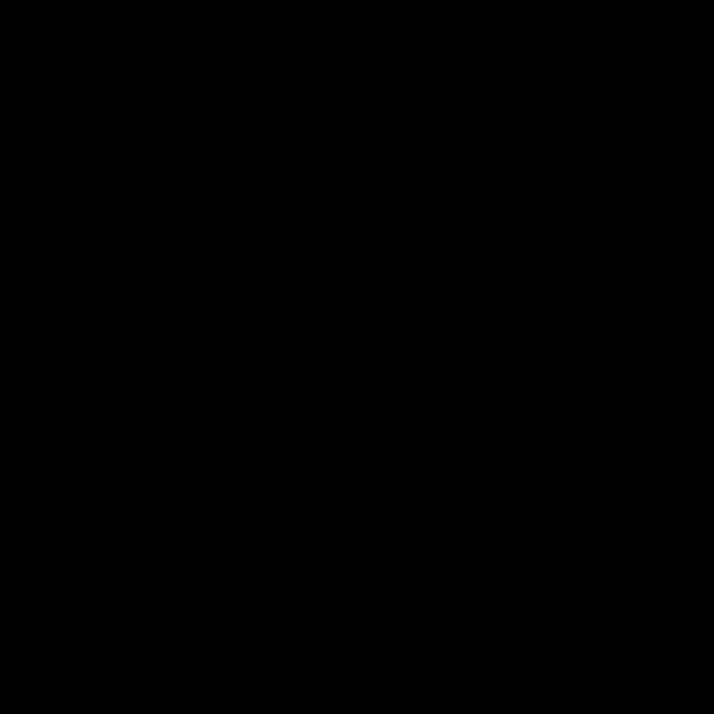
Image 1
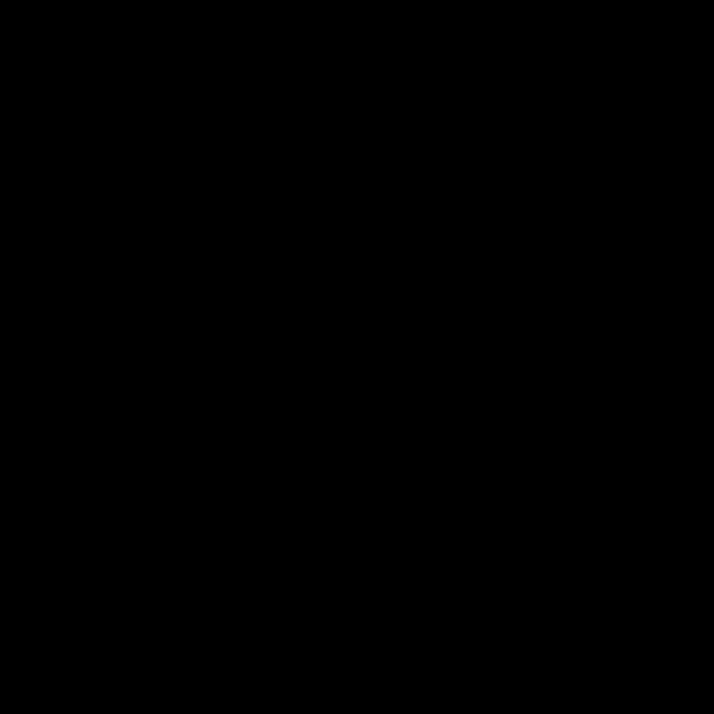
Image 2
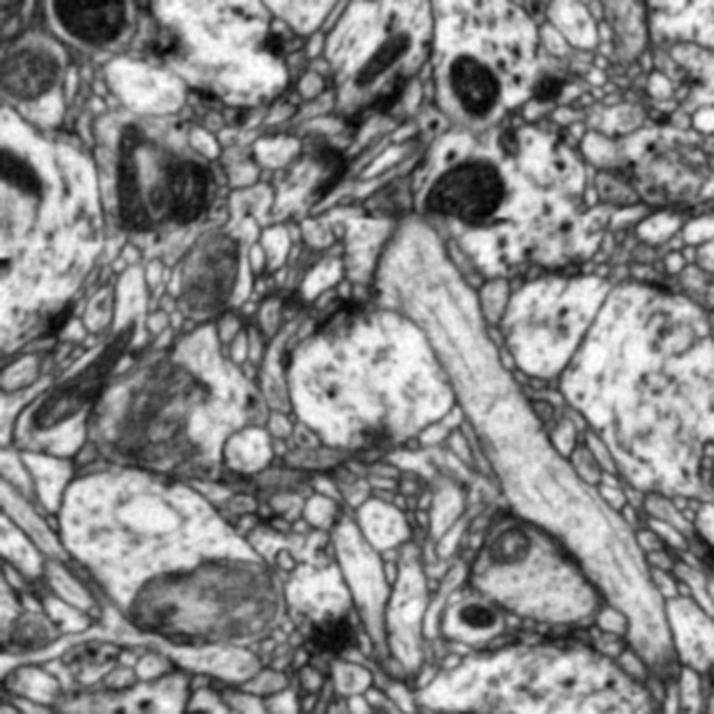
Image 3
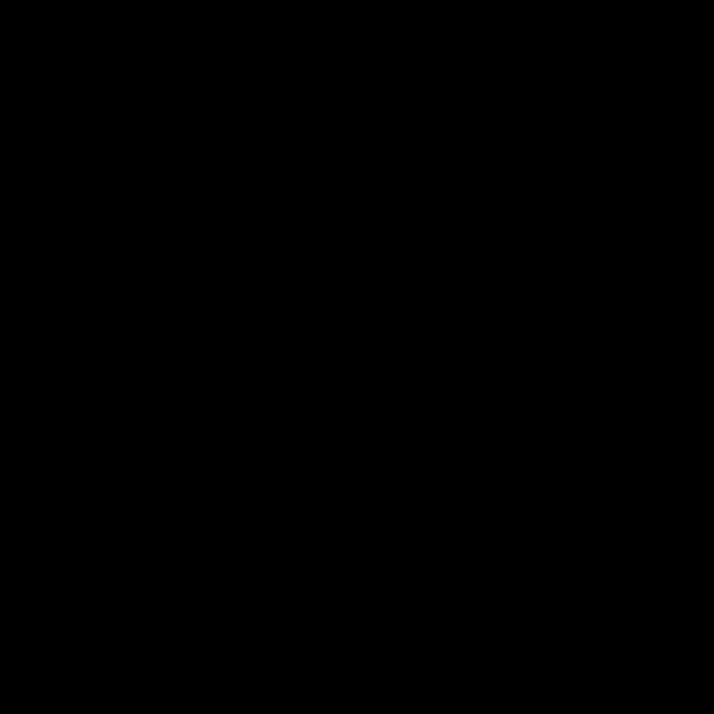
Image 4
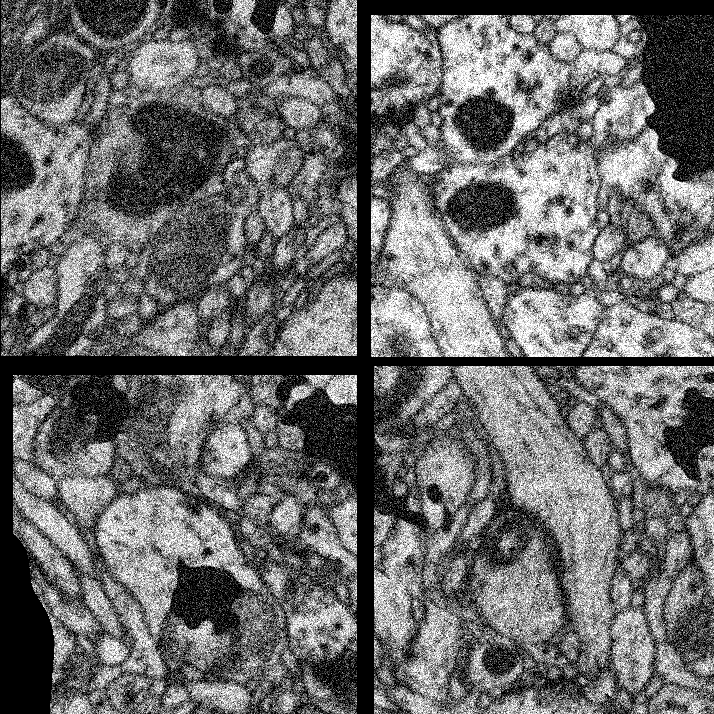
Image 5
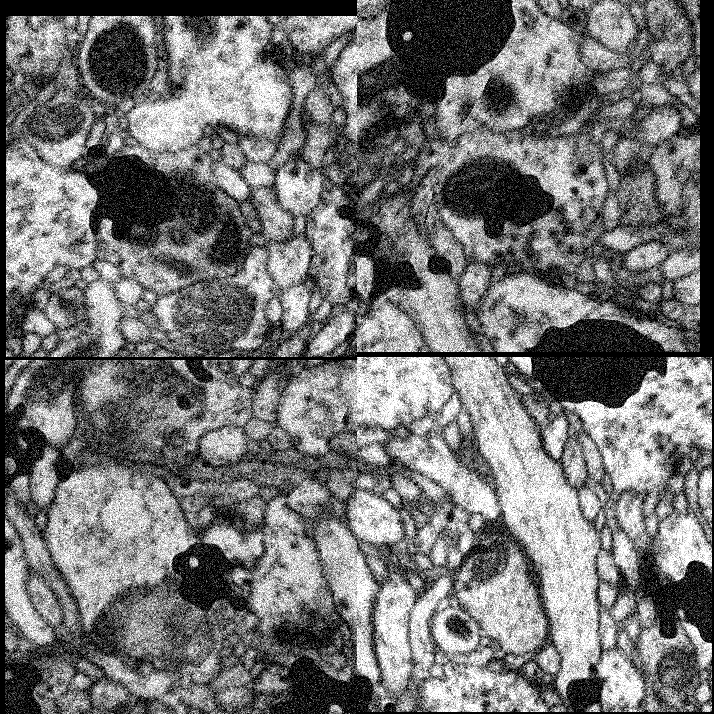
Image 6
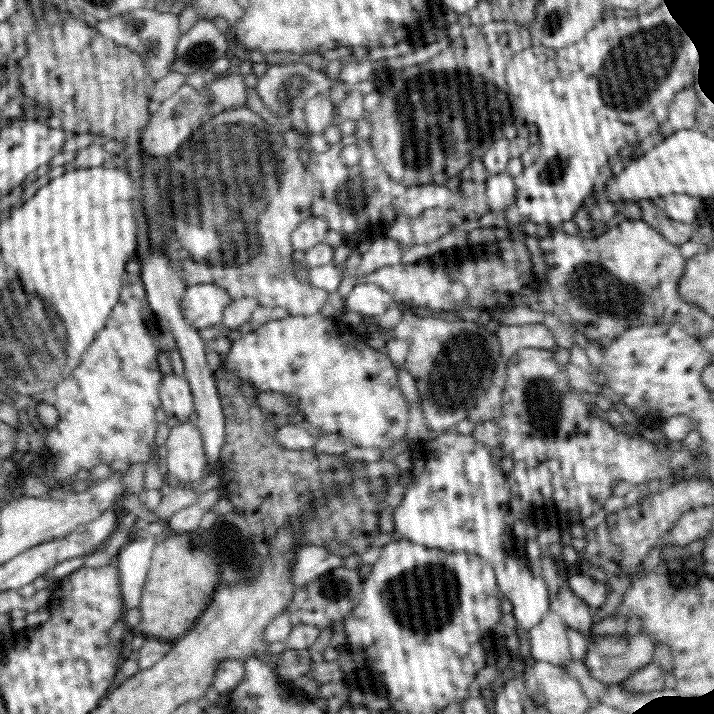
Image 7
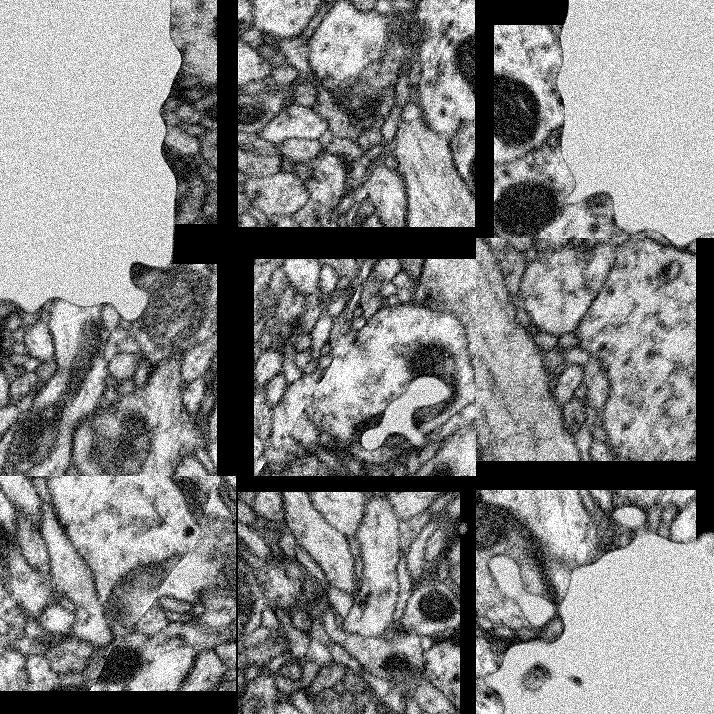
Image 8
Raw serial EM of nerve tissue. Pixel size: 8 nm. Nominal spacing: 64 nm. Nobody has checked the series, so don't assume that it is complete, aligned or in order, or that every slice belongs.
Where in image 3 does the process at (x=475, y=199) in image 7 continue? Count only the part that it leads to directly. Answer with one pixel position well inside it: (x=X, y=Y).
(x=241, y=172)

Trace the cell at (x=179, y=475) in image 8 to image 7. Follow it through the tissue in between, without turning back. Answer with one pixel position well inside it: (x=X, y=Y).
(x=203, y=306)

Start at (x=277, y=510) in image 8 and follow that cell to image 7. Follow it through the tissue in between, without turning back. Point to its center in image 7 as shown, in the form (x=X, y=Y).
(x=177, y=404)

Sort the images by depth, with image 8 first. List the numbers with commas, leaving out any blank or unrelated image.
8, 5, 3, 6, 7

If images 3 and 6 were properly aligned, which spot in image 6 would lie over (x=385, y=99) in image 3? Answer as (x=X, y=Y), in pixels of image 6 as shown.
(x=380, y=120)

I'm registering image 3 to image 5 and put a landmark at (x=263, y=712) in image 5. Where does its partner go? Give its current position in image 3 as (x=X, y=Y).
(x=265, y=668)

